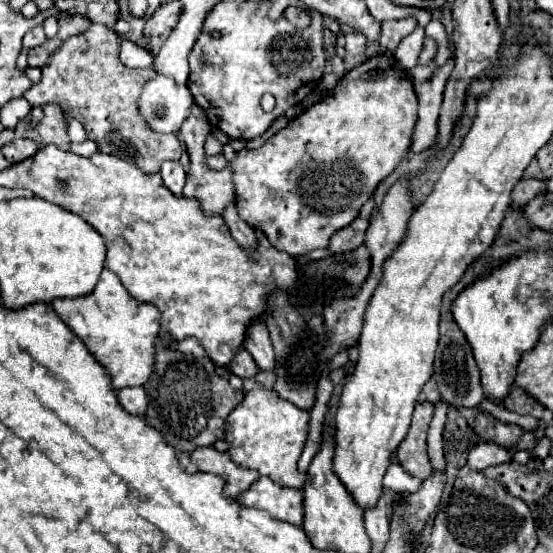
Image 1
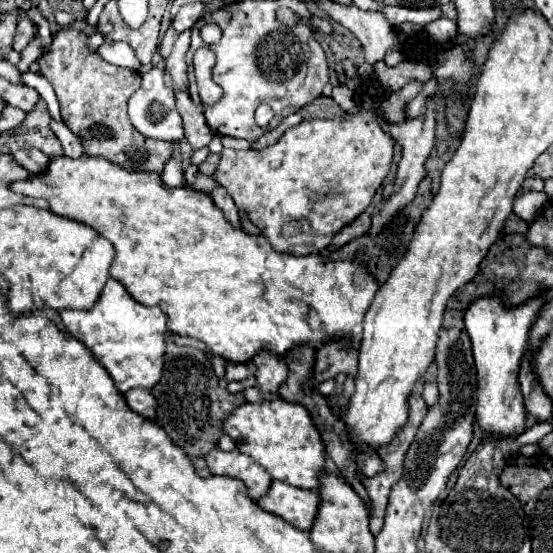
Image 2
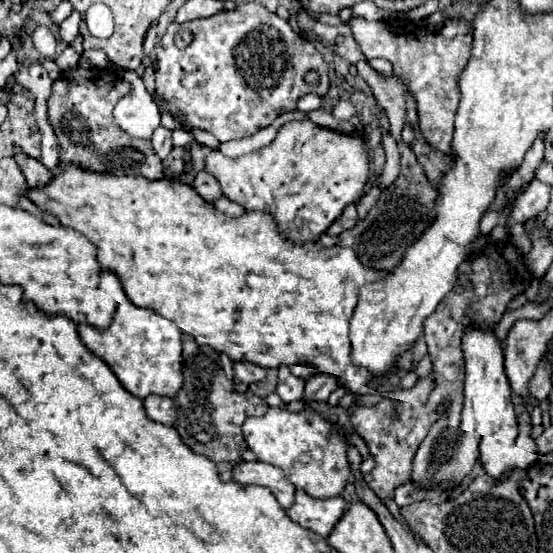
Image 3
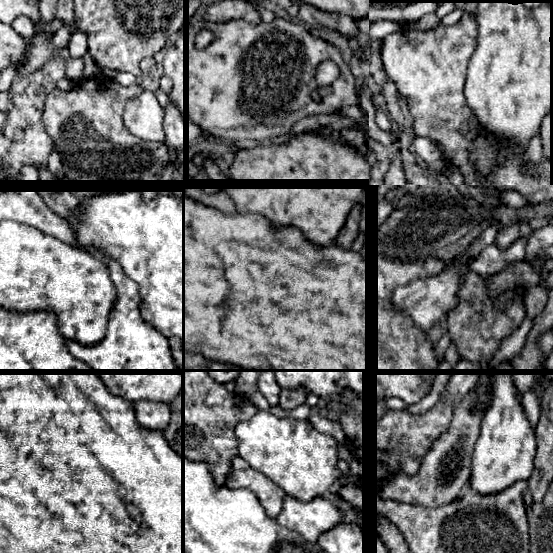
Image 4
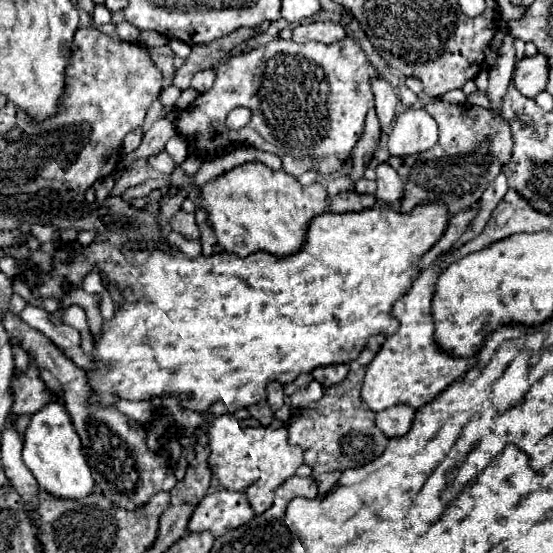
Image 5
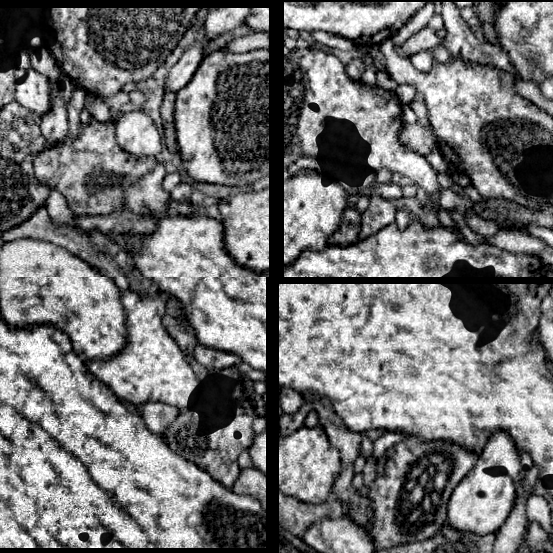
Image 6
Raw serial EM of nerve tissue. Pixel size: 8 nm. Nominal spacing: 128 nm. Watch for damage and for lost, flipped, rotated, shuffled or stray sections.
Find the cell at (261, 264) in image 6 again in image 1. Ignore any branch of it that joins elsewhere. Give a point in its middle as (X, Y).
(312, 178)

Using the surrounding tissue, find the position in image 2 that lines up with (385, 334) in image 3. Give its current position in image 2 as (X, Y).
(397, 338)

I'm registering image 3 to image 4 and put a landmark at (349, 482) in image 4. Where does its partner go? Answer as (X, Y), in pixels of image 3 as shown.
(368, 483)

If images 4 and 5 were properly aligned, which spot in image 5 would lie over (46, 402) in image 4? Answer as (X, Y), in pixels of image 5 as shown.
(507, 403)

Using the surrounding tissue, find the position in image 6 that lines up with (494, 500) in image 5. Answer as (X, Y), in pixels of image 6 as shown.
(52, 488)

